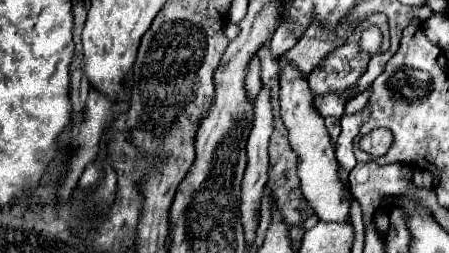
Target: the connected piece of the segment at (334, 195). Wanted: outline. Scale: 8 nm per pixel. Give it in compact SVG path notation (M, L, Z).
M285 67L281 73L281 119L289 131L289 143L297 153L299 165L297 175L301 179L301 193L309 207L315 211L319 221L325 223L349 223L351 193L339 177L339 163L335 159L335 145L329 139L323 117L313 105L313 93L307 79L295 71L295 67Z

